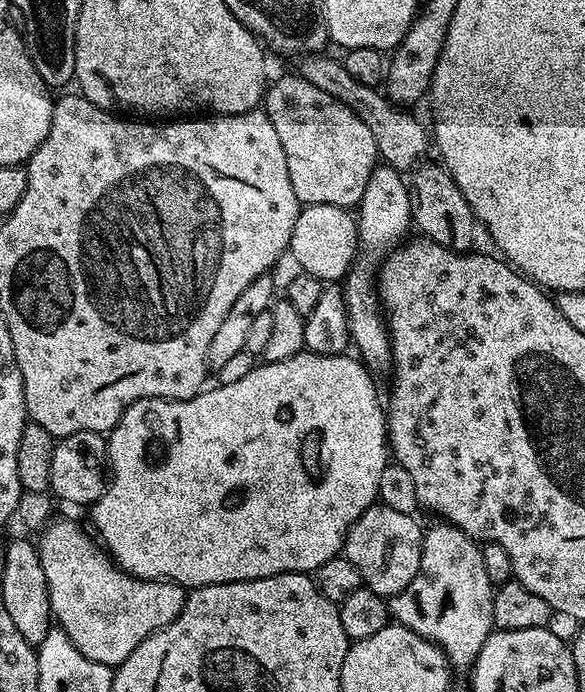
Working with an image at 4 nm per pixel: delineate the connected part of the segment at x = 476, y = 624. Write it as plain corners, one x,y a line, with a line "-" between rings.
436,522
424,533
422,542
422,562
418,566
418,574
406,590
391,597
390,616
395,623
414,630
422,638
436,645
444,654
453,669
471,669
475,664
486,638
494,630
492,615
494,614
494,586
486,575
486,566
482,562
482,547
462,530
458,530
453,524

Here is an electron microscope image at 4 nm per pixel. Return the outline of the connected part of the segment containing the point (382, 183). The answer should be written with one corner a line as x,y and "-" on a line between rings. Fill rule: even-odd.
377,166
372,171
370,182
366,182
366,190
362,190
362,198
358,205
361,239
359,263
348,273
342,284
348,307
348,335
354,345
355,355
365,368
376,374
383,368
385,371
391,365
392,344
388,341
388,325
382,315
374,273
384,257
400,247
409,235
408,228
413,227
408,187
405,177
394,168

